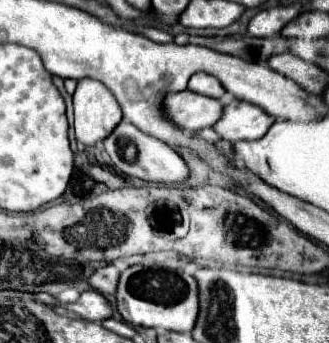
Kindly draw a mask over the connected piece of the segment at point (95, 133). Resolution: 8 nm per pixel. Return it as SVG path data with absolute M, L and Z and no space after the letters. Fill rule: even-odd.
M79 80L73 94L75 138L85 146L105 140L121 122L121 108L113 94L97 80Z

